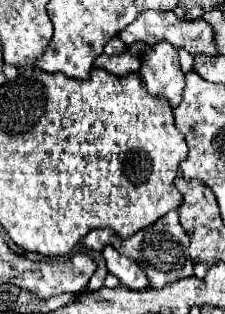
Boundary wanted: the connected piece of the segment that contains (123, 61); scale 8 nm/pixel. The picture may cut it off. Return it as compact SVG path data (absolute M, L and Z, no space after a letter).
M126 50L118 56L106 56L102 54L96 62L94 62L96 68L104 68L116 76L126 76L132 72L138 72L141 67L140 58L134 58L132 54L126 54Z

